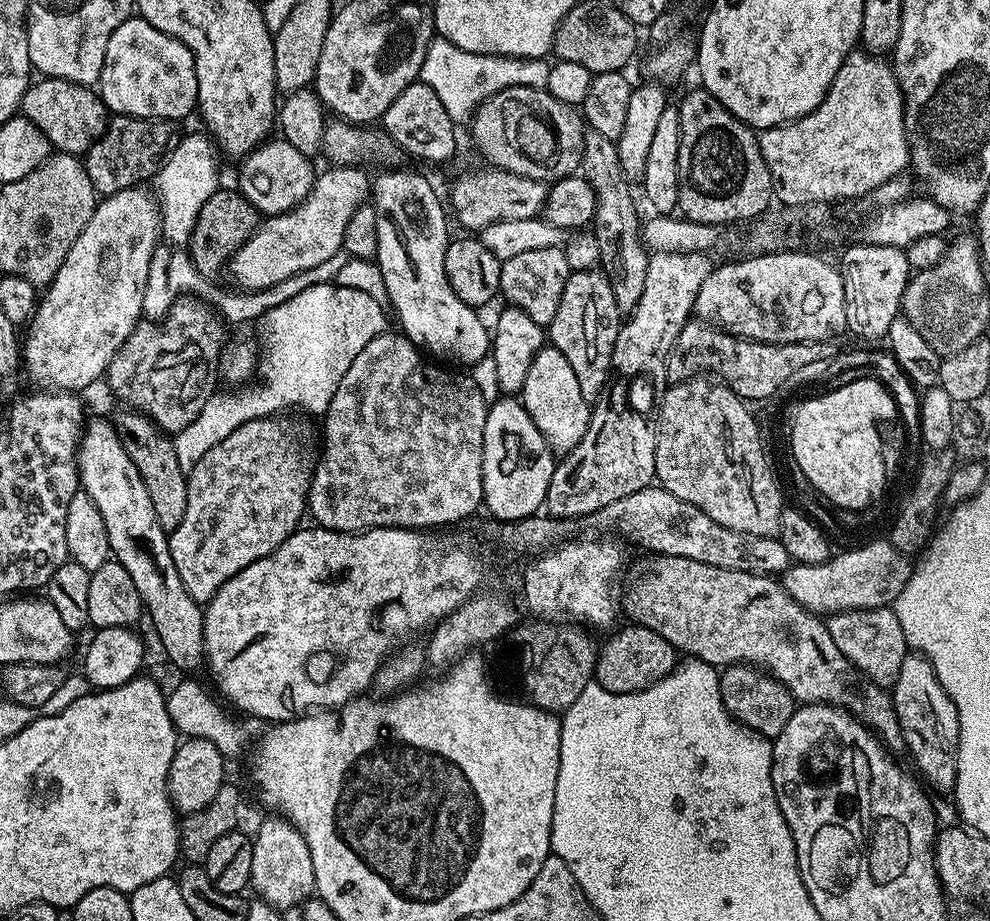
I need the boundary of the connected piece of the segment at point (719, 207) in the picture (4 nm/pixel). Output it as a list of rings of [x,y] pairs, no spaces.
[[[695,86],[678,101],[680,110],[679,211],[696,224],[723,226],[760,216],[774,200],[774,181],[760,153],[757,133],[743,124],[714,94]]]

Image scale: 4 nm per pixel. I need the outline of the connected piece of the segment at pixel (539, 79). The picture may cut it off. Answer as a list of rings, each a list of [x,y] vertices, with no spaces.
[[[447,38],[433,39],[428,47],[426,58],[422,62],[419,79],[432,87],[446,106],[453,122],[465,122],[473,119],[481,104],[507,88],[526,86],[527,88],[544,88],[550,64],[544,58],[525,58],[523,56],[487,56],[464,50]]]

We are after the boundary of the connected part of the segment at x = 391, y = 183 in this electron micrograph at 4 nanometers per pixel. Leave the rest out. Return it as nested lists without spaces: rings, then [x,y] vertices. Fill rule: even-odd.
[[[392,172],[374,184],[374,207],[377,211],[378,250],[375,261],[380,264],[380,276],[384,279],[384,288],[400,315],[399,327],[417,348],[433,352],[436,356],[445,356],[448,360],[457,360],[469,365],[489,347],[490,332],[484,329],[480,316],[473,305],[462,302],[446,278],[444,263],[446,250],[450,243],[448,220],[444,217],[444,208],[432,189],[432,184],[416,172]]]

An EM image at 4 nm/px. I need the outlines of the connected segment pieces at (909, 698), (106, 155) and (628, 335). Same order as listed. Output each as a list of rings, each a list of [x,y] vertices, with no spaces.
[[[919,654],[907,656],[902,664],[902,674],[890,695],[892,706],[896,709],[899,735],[904,736],[904,744],[917,770],[928,779],[927,787],[933,793],[955,793],[960,745],[958,710],[954,702],[950,702],[946,690],[942,690],[942,682],[938,682],[938,674],[932,663]]]
[[[113,115],[91,148],[83,157],[84,169],[90,174],[90,182],[101,197],[113,196],[127,188],[143,185],[143,180],[151,181],[168,159],[168,153],[180,141],[182,132],[170,120],[143,120],[137,116]]]
[[[660,251],[649,255],[646,287],[639,304],[620,327],[612,351],[612,366],[617,370],[620,360],[636,360],[632,376],[648,377],[653,389],[663,391],[667,381],[668,356],[681,330],[695,311],[698,290],[713,270],[714,262],[703,252]]]

